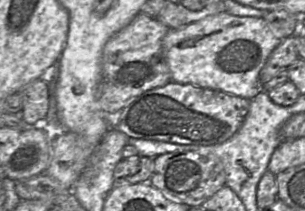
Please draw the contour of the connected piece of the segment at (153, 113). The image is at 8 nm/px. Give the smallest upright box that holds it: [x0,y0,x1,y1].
[113,81,250,145]

